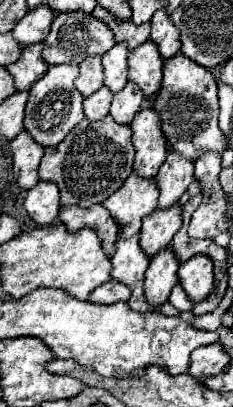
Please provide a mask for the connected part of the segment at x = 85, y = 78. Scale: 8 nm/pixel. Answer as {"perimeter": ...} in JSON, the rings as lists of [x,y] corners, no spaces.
{"perimeter":[[[88,57],[86,61],[80,63],[80,75],[76,77],[76,89],[84,95],[90,97],[96,93],[104,83],[104,71],[102,71],[102,61],[100,57]]]}

